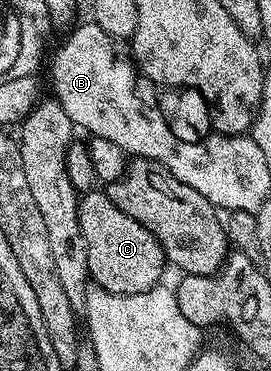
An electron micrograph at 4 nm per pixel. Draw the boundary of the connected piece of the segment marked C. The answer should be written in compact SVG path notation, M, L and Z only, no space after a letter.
M92 189L78 200L81 237L85 241L85 257L90 282L118 295L145 293L160 286L165 266L162 245L129 213L121 213L102 190Z

